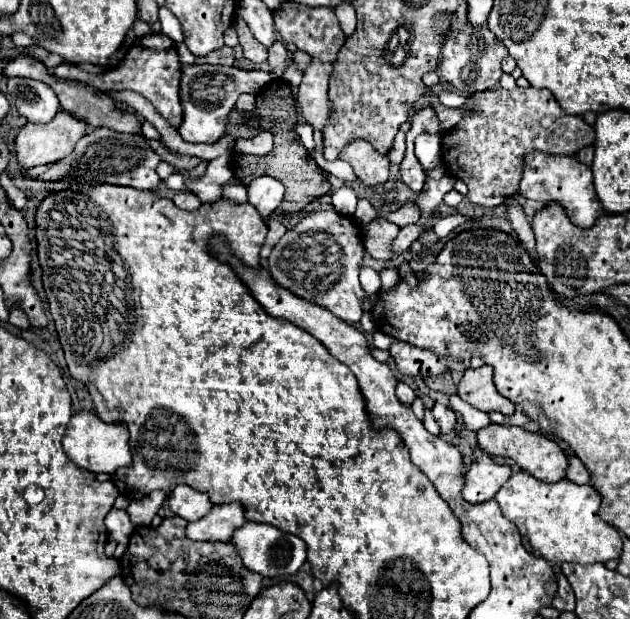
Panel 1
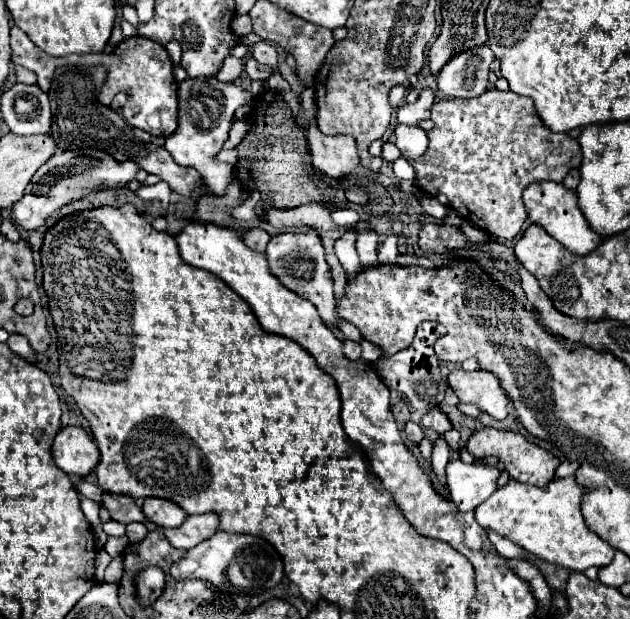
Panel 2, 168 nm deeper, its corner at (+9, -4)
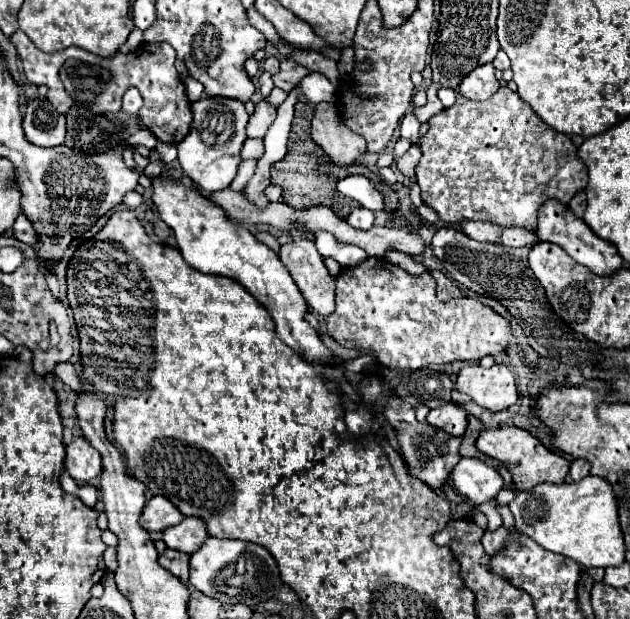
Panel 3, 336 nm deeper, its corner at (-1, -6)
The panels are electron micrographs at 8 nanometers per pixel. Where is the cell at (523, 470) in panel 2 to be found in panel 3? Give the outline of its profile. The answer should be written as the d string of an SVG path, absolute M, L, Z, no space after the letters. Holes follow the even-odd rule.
M502 426L502 428L492 428L492 430L482 430L476 440L476 448L480 452L500 460L512 474L518 490L530 490L538 482L554 482L554 484L566 482L570 462L564 456L558 456L558 454L550 452L548 448L544 448L540 444L540 440L536 440L530 432L526 432L522 428Z

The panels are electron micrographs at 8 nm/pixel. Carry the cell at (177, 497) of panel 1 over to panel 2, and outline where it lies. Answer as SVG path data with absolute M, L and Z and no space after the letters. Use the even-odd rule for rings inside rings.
M164 498L144 500L142 510L148 516L148 520L152 520L154 524L164 526L164 528L176 528L188 518L188 514L180 506L176 506L176 502L164 500Z

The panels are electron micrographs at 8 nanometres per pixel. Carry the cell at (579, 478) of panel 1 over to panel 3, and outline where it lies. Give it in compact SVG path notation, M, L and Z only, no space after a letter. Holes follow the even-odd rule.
M574 460L570 464L570 480L582 480L590 474L590 462L586 460Z

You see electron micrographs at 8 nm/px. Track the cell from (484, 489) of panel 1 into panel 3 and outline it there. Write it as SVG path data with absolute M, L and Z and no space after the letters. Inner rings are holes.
M460 458L460 462L452 468L452 484L454 488L472 500L474 506L494 500L502 490L504 480L500 472L478 458Z

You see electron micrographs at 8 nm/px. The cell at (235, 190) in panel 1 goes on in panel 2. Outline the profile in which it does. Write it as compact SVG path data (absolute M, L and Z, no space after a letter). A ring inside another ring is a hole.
M186 78L178 82L178 128L172 136L166 138L164 148L172 158L182 166L192 166L208 182L214 194L226 194L228 186L234 182L234 165L214 162L214 156L222 150L224 140L228 138L230 120L234 110L252 100L252 90L242 88L234 82L220 82L216 78Z

